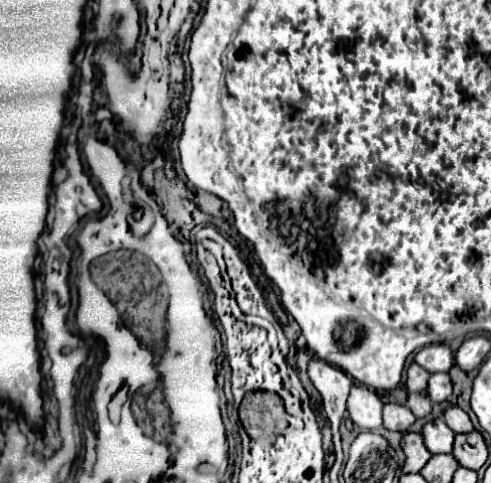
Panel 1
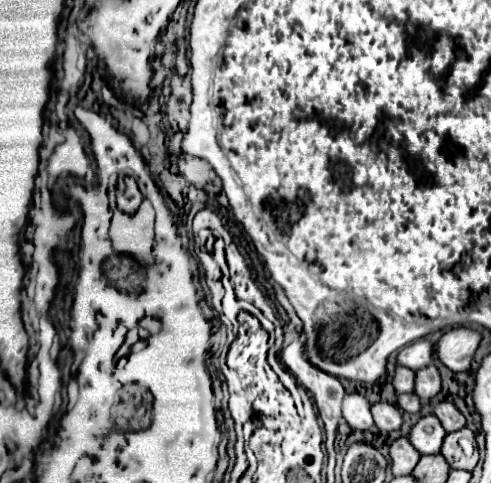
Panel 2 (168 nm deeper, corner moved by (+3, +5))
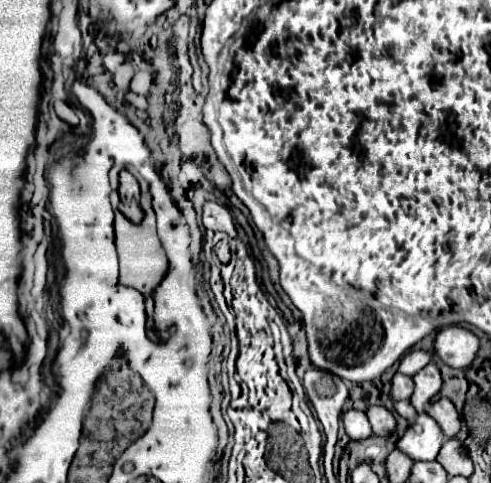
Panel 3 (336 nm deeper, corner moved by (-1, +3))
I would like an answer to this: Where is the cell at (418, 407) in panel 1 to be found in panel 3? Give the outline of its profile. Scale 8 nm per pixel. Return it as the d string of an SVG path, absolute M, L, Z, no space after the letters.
M402 400L402 402L394 402L394 410L402 416L402 418L406 418L408 422L414 422L416 420L416 410L414 410L414 406L408 402L408 400Z

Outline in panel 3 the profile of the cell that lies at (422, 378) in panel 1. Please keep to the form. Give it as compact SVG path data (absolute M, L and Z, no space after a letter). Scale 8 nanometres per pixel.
M394 374L392 378L392 400L408 400L414 392L414 382L410 376L404 374Z

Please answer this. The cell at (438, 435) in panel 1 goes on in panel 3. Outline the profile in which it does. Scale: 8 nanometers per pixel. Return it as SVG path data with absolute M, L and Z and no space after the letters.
M418 414L414 424L408 426L408 430L400 436L396 442L396 448L410 456L412 460L426 460L432 462L444 444L444 434L440 426L428 416L428 414Z

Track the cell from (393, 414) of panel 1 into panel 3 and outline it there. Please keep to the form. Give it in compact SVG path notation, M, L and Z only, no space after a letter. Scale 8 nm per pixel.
M370 406L366 410L366 416L368 416L370 426L372 426L372 432L376 436L388 436L396 428L396 420L394 420L392 412L386 410L384 406Z

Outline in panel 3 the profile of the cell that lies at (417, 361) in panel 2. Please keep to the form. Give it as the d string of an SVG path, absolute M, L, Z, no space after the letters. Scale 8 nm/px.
M416 350L416 352L408 352L402 360L400 360L400 368L398 372L402 374L408 374L408 376L414 376L418 370L422 370L428 362L432 360L432 356L424 350Z

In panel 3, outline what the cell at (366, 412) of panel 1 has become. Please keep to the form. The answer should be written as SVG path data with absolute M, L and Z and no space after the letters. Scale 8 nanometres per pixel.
M348 410L342 416L342 422L344 422L344 430L350 440L364 440L364 438L372 436L370 422L368 422L366 414L360 410Z

